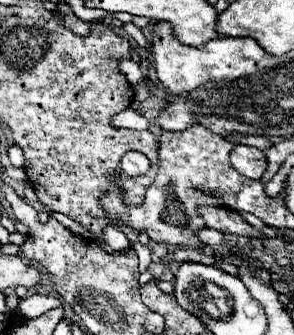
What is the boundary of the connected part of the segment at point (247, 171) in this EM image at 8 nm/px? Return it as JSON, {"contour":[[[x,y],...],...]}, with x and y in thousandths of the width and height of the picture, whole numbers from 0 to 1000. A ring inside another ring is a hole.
{"contour":[[[803,433],[779,472],[799,507],[850,534],[884,534],[912,496],[901,457],[844,433]]]}

